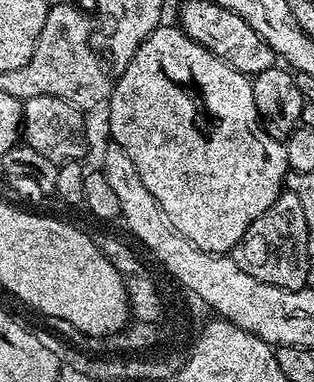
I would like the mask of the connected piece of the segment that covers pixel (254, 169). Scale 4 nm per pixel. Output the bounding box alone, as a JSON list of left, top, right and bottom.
[106,23,290,255]

